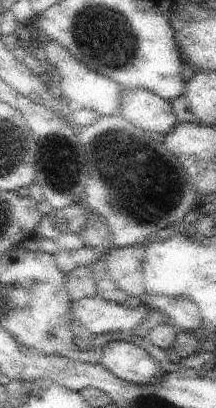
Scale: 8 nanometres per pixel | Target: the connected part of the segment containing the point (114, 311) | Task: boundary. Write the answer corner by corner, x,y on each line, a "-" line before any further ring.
101,295
85,297
71,303
71,319
81,323
93,336
110,332
132,332
149,315
144,302
137,307
115,303

